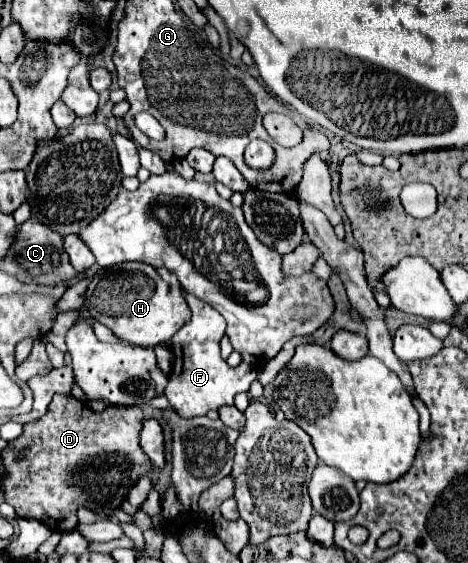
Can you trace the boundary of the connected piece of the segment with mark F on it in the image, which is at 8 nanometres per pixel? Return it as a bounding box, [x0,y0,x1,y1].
[163,293,257,417]

